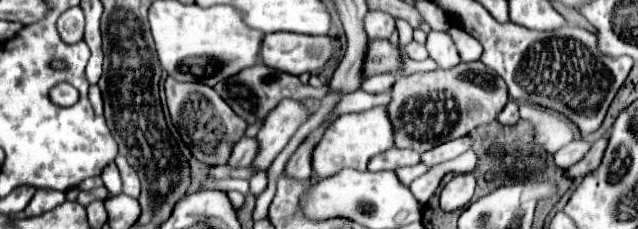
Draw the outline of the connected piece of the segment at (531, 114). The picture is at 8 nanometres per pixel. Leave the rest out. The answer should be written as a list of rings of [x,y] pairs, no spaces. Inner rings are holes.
[[[518,104],[520,116],[534,128],[534,144],[554,154],[574,138],[574,126],[566,116],[536,108],[536,104]]]

